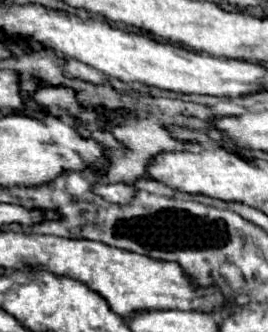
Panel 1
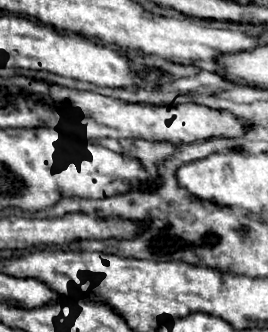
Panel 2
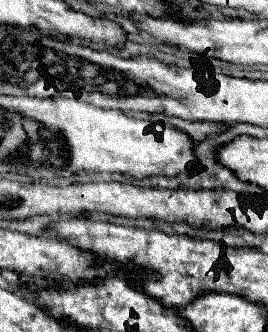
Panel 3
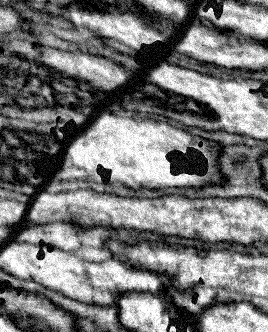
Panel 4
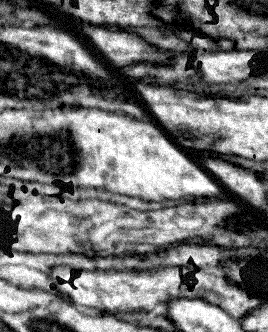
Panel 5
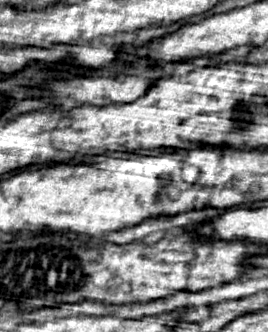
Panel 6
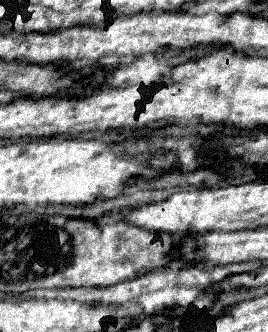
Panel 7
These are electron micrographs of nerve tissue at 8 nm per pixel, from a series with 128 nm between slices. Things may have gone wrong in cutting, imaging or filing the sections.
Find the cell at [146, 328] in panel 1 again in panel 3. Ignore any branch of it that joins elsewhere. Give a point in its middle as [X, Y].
[221, 318]

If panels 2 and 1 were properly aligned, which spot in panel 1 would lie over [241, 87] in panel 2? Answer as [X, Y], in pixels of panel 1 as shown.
[252, 82]

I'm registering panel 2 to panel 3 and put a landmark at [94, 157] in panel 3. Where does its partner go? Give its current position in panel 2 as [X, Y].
[85, 190]

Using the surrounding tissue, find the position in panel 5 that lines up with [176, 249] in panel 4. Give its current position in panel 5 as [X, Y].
[198, 247]

